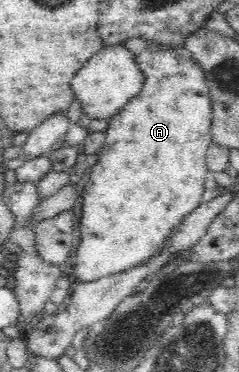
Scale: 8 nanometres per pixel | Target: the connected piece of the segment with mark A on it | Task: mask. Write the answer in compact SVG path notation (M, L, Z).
M150 41L150 47L148 47L148 49L144 49L144 52L136 53L134 55L134 62L138 64L138 68L140 68L142 74L144 74L144 83L140 89L140 93L138 93L136 97L132 97L132 99L110 119L108 129L105 131L106 139L104 145L98 153L98 161L96 165L92 167L90 179L88 179L88 183L86 183L86 187L84 187L84 193L82 195L84 204L83 209L79 213L81 241L77 248L74 263L69 266L69 270L77 276L77 282L94 281L107 275L114 275L121 271L126 271L126 269L130 267L142 265L144 261L148 261L150 257L154 257L154 255L160 253L160 247L177 231L184 217L202 204L206 174L209 172L207 169L208 148L213 142L211 134L213 109L206 74L201 68L199 61L193 57L189 51L185 49L178 50L178 48L172 48L172 46L165 45L165 43L157 43L157 41Z

